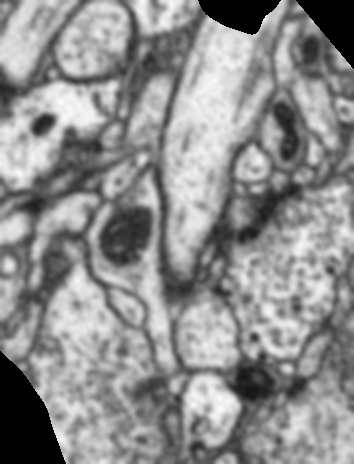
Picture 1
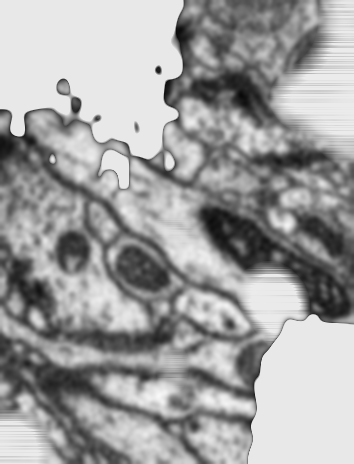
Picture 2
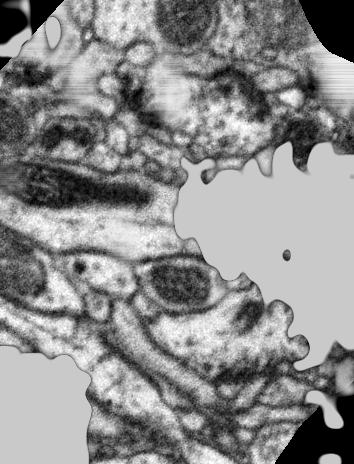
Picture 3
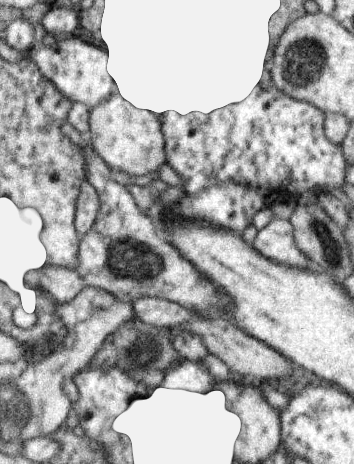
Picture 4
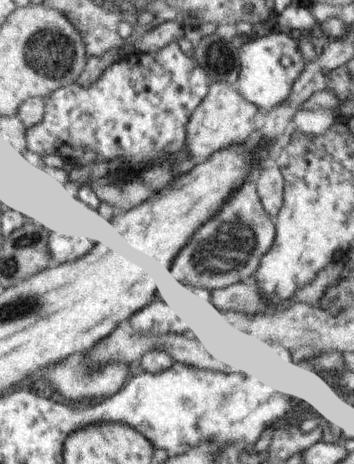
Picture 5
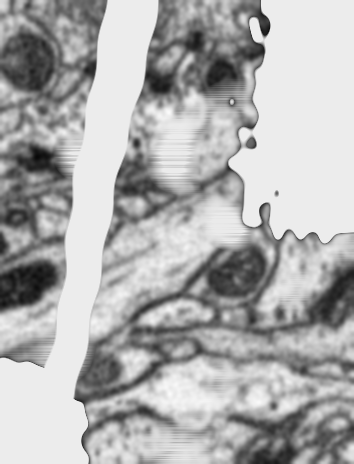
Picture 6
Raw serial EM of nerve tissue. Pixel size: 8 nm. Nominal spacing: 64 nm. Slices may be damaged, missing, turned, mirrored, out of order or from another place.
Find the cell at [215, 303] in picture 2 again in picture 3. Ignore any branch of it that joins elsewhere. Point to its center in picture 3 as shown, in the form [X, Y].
[113, 277]

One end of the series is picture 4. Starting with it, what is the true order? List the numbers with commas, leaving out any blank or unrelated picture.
4, 1, 5, 6, 3, 2

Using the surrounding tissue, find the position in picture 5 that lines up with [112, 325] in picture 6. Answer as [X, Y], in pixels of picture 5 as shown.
[94, 331]

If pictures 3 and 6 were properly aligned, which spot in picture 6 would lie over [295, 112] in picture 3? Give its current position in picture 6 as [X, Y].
[200, 68]

